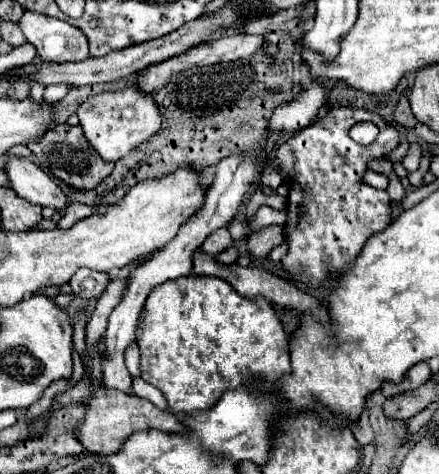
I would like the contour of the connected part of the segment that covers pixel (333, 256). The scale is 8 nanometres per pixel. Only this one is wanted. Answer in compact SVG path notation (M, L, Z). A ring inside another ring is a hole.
M332 106L314 124L296 132L282 146L278 146L274 160L276 160L276 168L282 176L282 182L288 186L288 216L286 216L286 224L284 224L288 252L282 258L282 266L288 272L290 282L318 288L318 286L334 280L336 276L342 274L344 266L354 264L354 260L362 252L366 240L372 234L382 232L392 222L392 208L390 208L388 192L368 186L362 178L364 178L364 172L368 170L368 162L384 158L398 144L400 144L400 132L392 124L388 124L380 114L350 108L350 106ZM364 120L370 120L380 128L378 138L368 146L362 146L348 136L350 128Z

